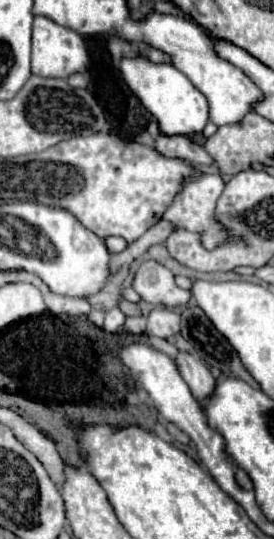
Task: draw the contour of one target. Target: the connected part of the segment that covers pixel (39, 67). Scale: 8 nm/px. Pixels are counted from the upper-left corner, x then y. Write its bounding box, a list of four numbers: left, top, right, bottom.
[31,16,91,78]

